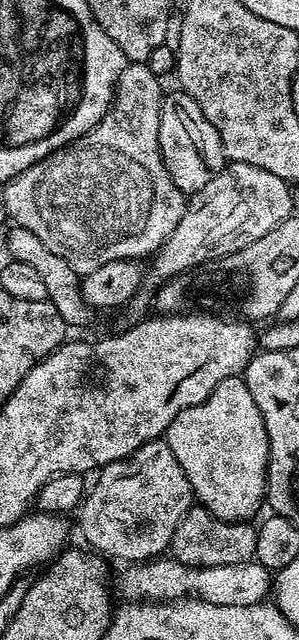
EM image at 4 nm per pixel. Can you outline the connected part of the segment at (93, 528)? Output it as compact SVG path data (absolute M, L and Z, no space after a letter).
M164 439L149 440L139 450L135 450L125 460L111 462L96 473L97 481L91 484L81 502L77 524L81 527L81 536L94 553L121 562L144 562L160 557L169 552L169 543L175 534L175 526L179 526L182 518L194 507L195 497L187 482L187 474L183 466L171 454L171 446Z

